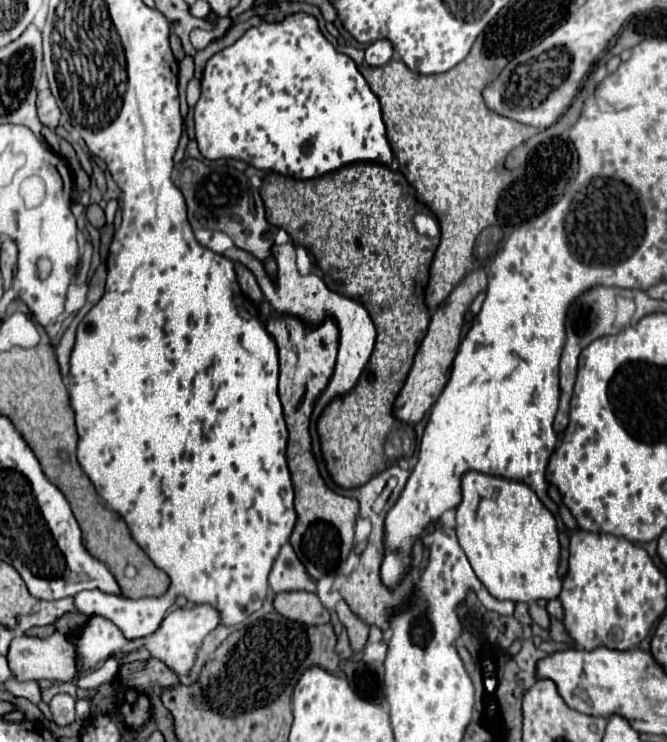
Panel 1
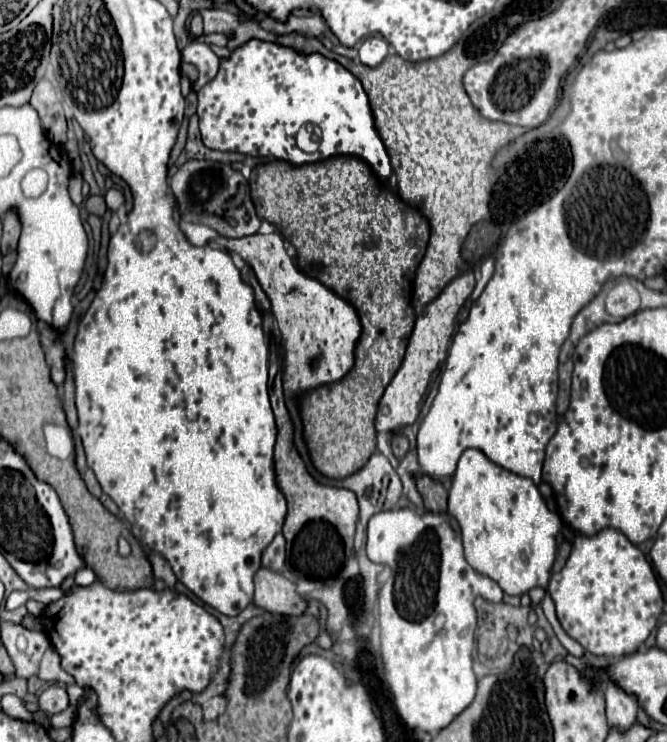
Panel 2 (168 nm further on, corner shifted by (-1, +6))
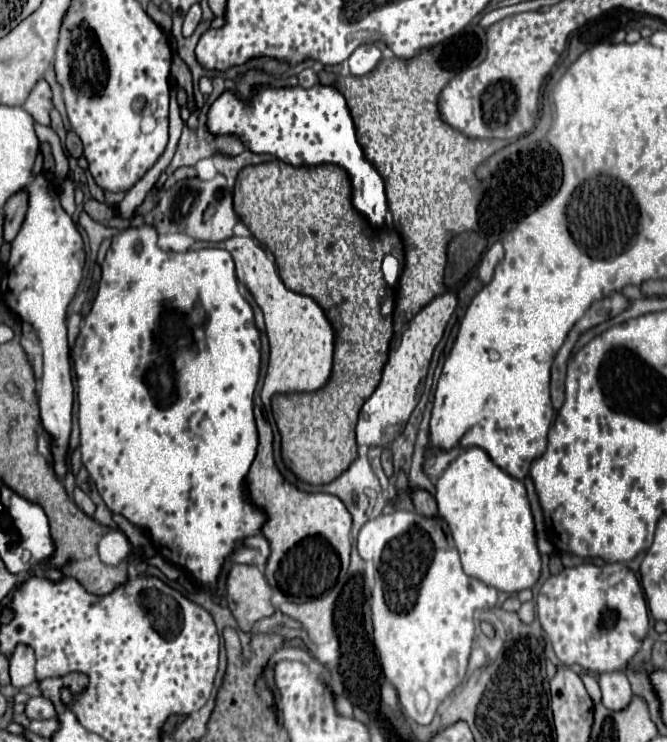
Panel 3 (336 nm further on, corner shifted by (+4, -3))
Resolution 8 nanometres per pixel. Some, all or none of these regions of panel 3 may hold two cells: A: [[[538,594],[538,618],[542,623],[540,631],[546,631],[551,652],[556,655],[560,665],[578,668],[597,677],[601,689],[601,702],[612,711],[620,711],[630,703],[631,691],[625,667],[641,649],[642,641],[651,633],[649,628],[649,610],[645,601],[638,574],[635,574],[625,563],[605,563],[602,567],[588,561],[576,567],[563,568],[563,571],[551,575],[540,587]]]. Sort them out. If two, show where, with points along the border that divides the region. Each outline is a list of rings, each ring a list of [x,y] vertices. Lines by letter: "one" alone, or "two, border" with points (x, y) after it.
A: two, border (624, 670), (602, 672), (597, 677)

